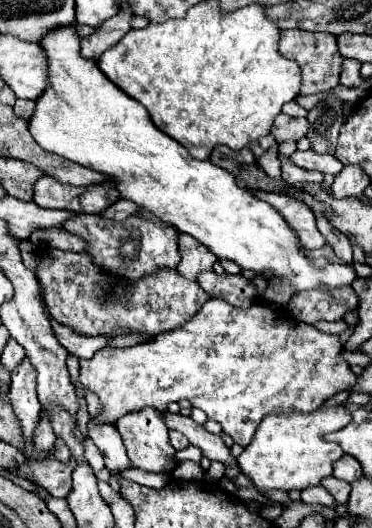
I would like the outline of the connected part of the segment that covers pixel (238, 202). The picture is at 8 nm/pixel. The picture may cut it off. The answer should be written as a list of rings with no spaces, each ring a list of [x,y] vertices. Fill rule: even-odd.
[[[77,24],[61,26],[53,30],[51,34],[45,34],[39,42],[39,46],[45,50],[47,58],[47,74],[49,74],[49,86],[45,92],[35,100],[35,110],[29,118],[29,130],[35,142],[49,150],[51,154],[63,156],[71,162],[77,162],[85,168],[91,168],[95,172],[101,172],[109,176],[111,184],[119,190],[123,200],[131,200],[137,206],[145,208],[159,220],[171,224],[179,232],[187,232],[193,238],[197,238],[201,244],[205,244],[215,256],[237,262],[243,270],[271,270],[275,276],[287,278],[295,290],[309,290],[313,286],[349,286],[355,280],[355,268],[351,264],[327,264],[323,270],[313,268],[311,258],[307,258],[299,244],[297,236],[285,226],[285,220],[277,216],[277,210],[271,210],[271,206],[259,198],[255,198],[249,190],[239,188],[235,182],[235,176],[209,160],[195,160],[191,154],[163,134],[149,118],[149,112],[143,104],[127,96],[121,88],[117,88],[105,74],[101,74],[95,60],[81,56],[81,38],[77,34]]]

